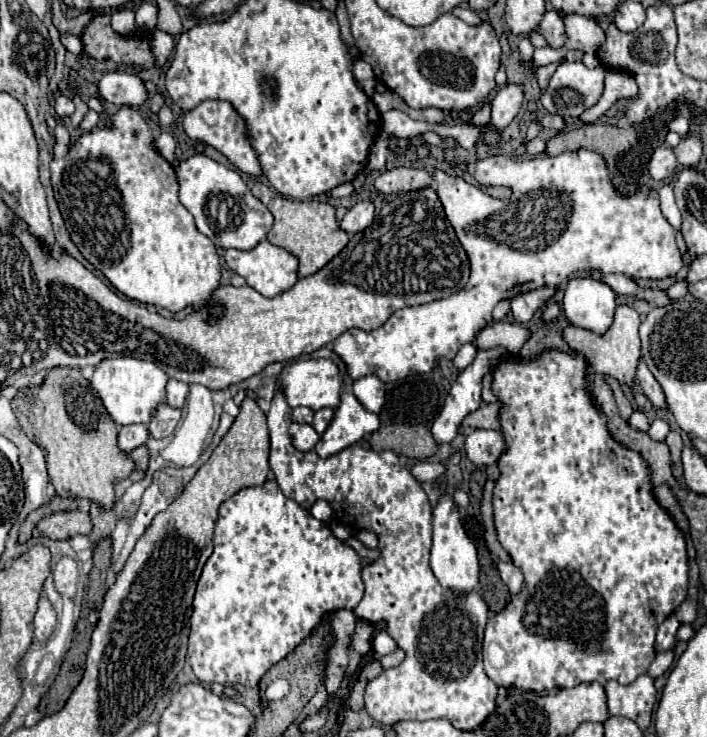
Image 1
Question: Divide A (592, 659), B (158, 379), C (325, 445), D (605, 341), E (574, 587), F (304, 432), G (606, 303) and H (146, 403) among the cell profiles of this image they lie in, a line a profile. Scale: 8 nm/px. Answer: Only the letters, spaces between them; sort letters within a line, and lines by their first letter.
A E
B H
C
D
F
G

